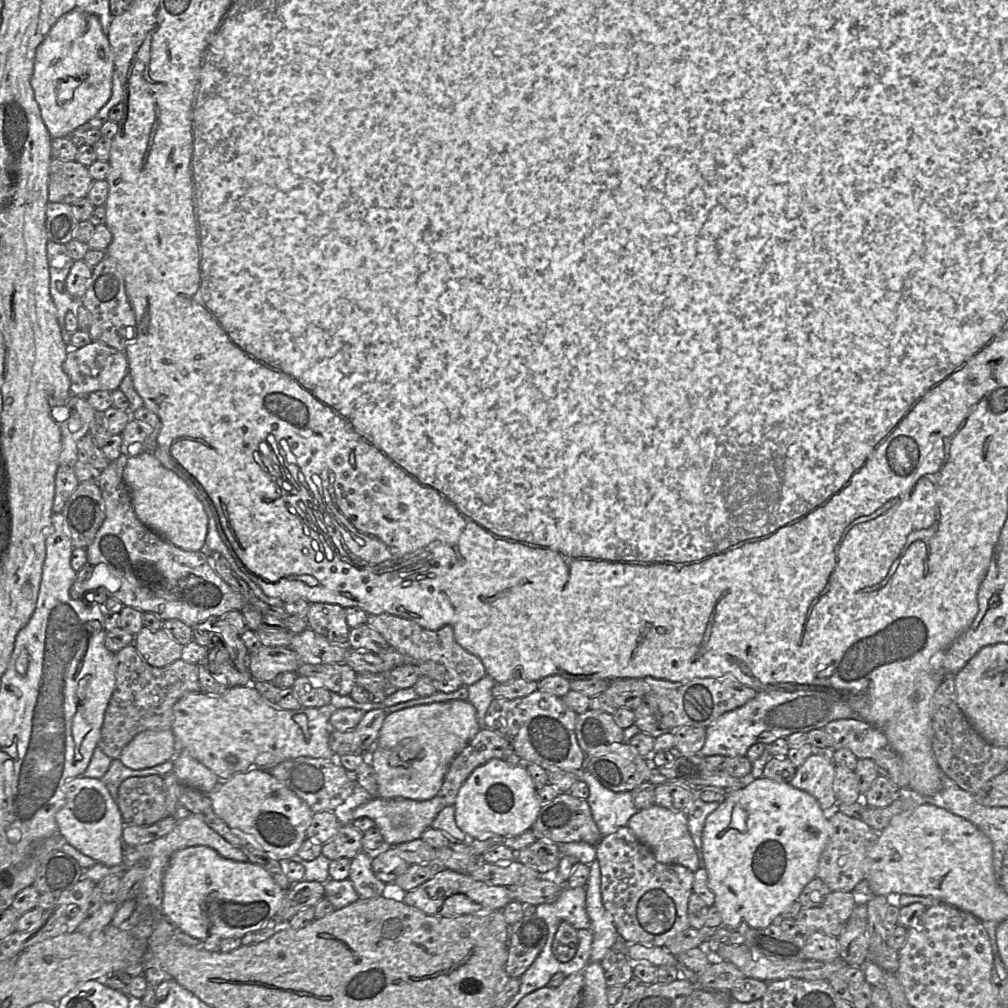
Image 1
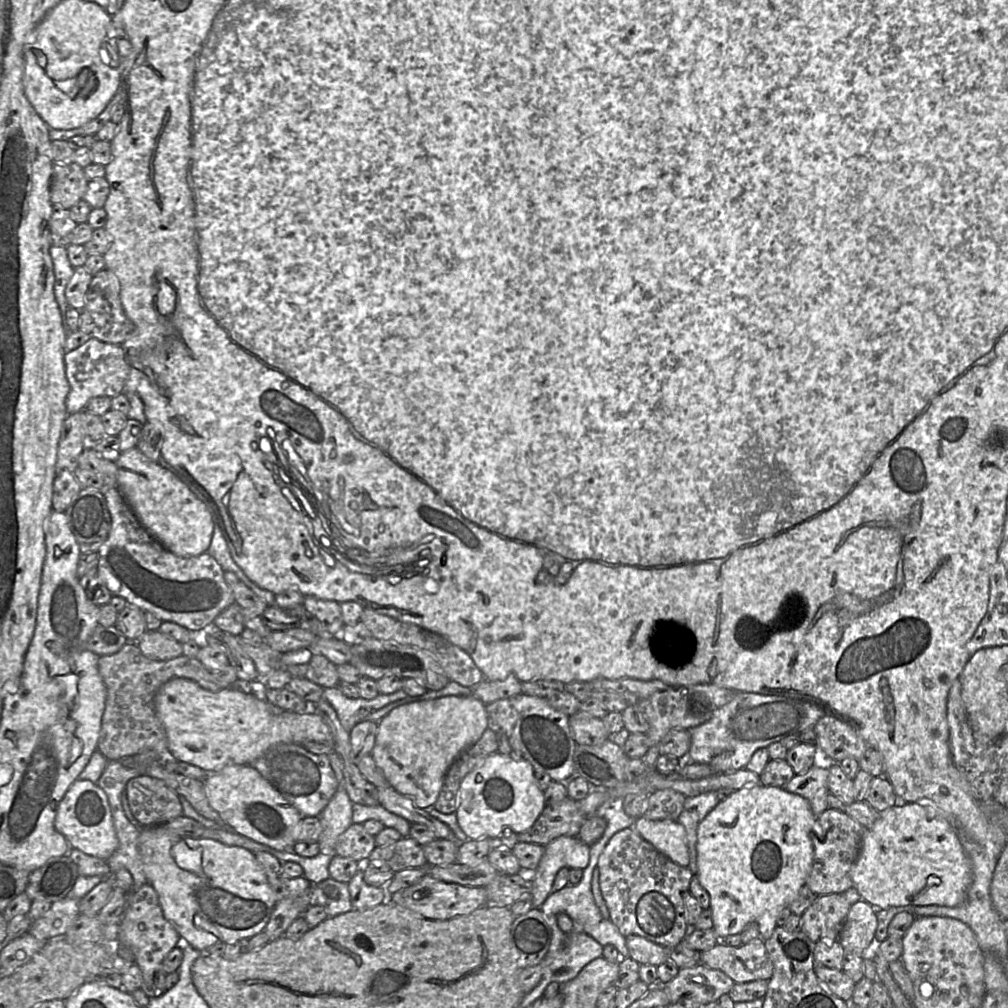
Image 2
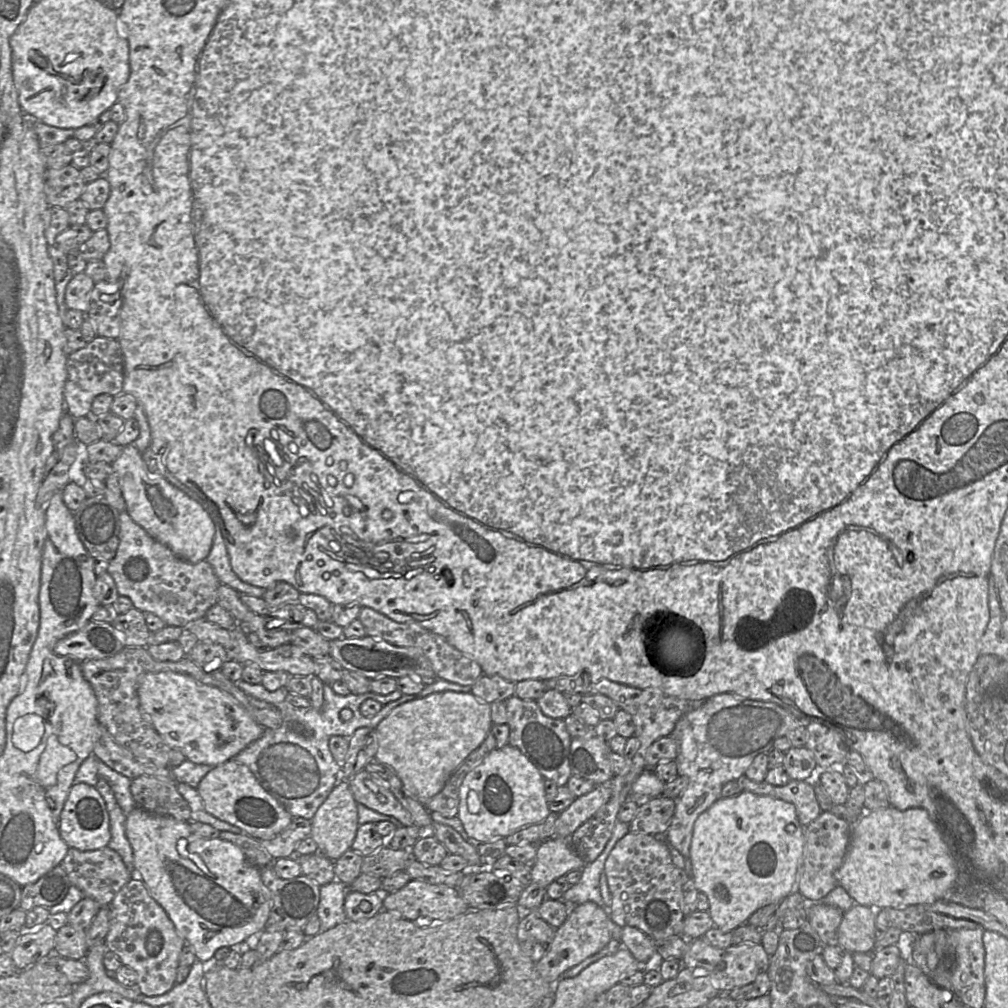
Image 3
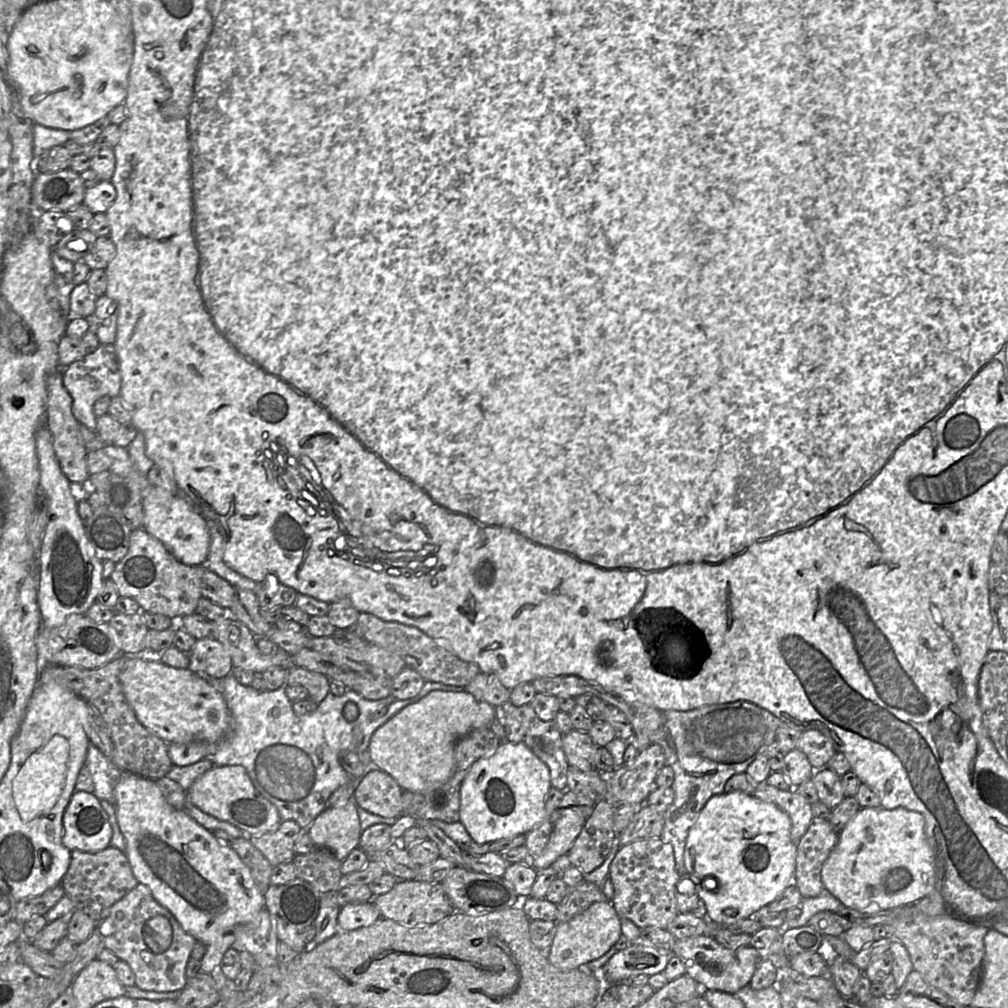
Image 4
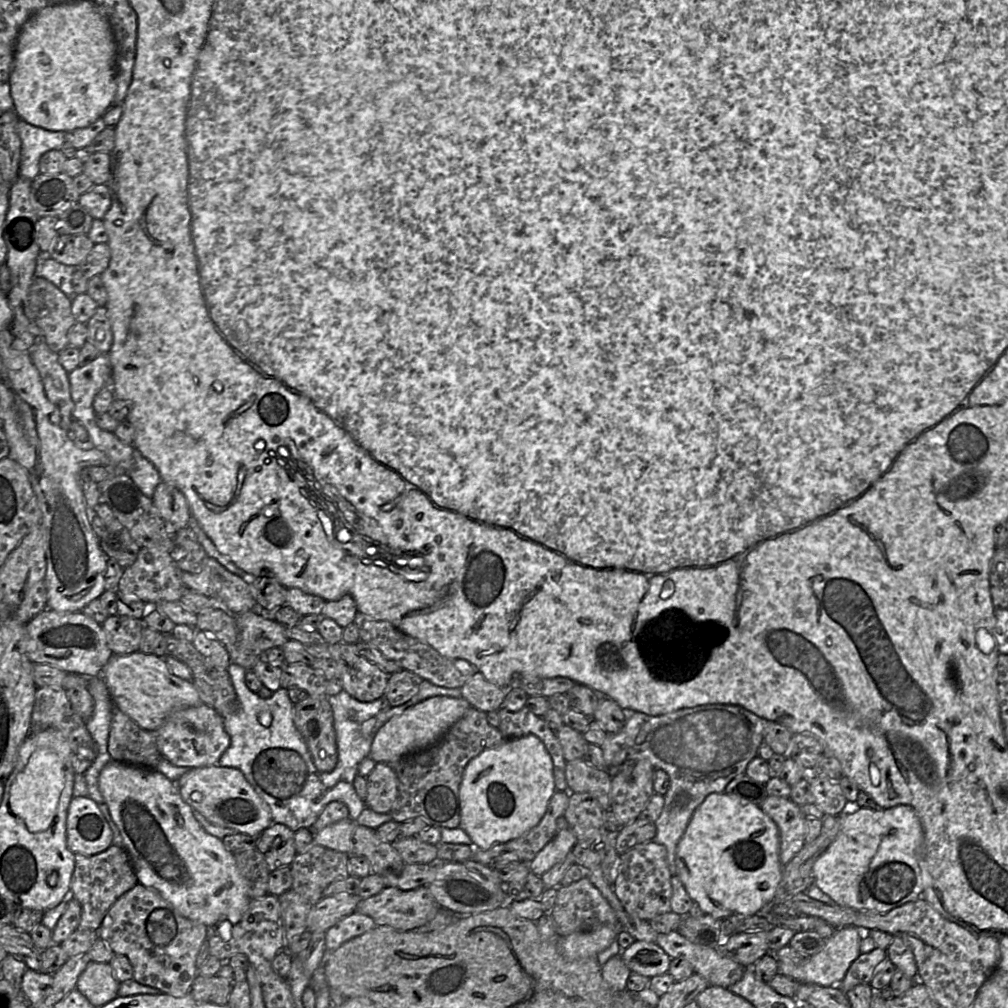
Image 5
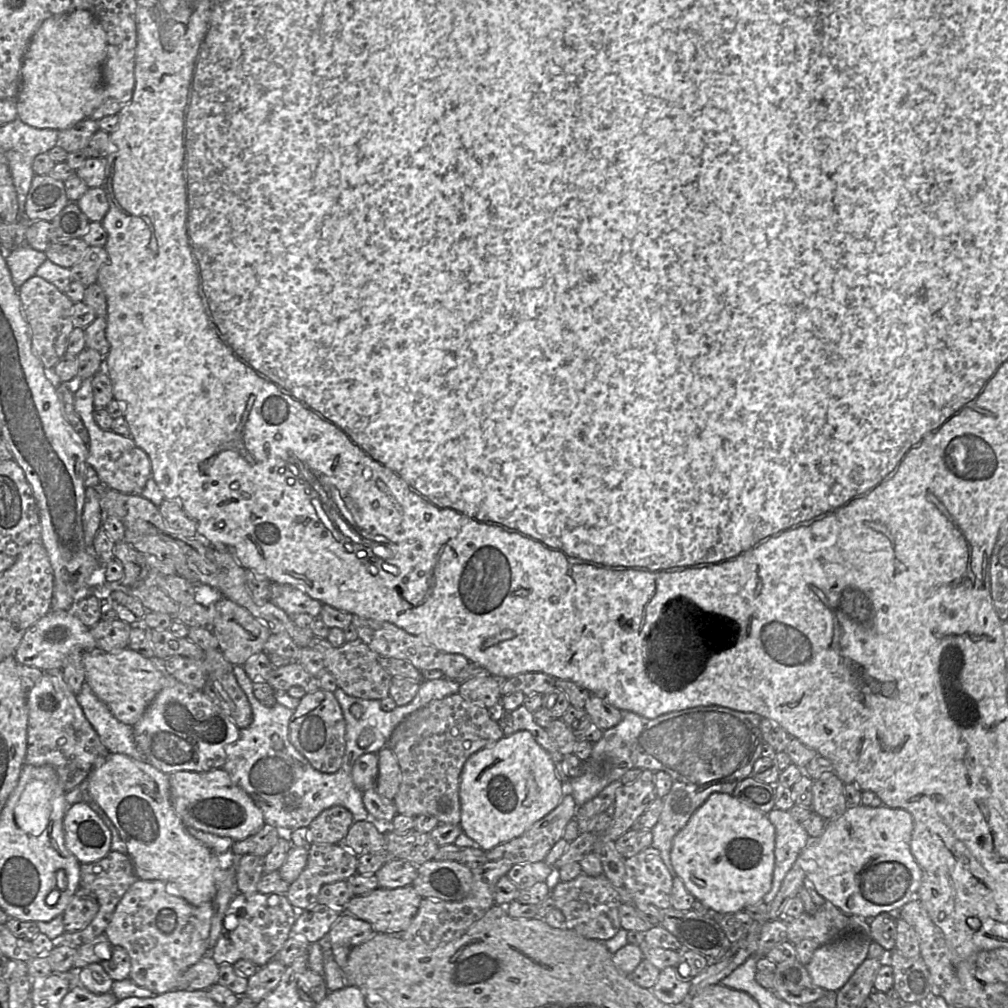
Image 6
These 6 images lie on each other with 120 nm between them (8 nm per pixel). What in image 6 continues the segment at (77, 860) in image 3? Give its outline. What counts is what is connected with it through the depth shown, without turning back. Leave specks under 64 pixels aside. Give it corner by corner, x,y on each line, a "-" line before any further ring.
111,850
105,857
98,861
82,863
80,865
80,888
85,888
93,892
98,900
99,910
88,926
79,931
65,932
56,943
71,947
80,947
103,934
117,904
136,880
138,880
138,877
134,872
131,859
127,854
121,852

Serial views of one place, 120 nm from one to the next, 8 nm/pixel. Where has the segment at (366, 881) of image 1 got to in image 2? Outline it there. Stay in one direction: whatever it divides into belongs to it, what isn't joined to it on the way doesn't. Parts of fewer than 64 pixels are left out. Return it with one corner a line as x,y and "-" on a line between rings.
362,866
348,883
353,910
364,911
382,903
391,903
386,887
375,887
364,881

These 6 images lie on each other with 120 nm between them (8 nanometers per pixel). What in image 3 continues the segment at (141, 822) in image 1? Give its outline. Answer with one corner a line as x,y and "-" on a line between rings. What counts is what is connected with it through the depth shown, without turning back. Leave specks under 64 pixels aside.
139,776
131,780
130,791
139,808
178,821
191,821
189,805
177,791
173,779

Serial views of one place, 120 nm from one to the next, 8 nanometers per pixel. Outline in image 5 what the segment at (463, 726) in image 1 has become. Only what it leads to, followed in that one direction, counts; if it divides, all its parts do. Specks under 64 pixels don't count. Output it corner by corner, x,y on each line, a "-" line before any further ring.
463,697
427,698
387,721
376,733
369,756
376,763
394,765
406,755
423,751
436,744
469,707
469,702

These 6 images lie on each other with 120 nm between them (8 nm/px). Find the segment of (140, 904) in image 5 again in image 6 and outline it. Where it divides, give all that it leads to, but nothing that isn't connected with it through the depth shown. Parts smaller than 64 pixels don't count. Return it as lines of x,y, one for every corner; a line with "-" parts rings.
136,880
117,904
104,934
112,946
124,948
131,960
129,978
138,986
156,995
177,989
183,973
208,953
208,938
213,916
212,902
194,906
185,899
170,894
161,880

